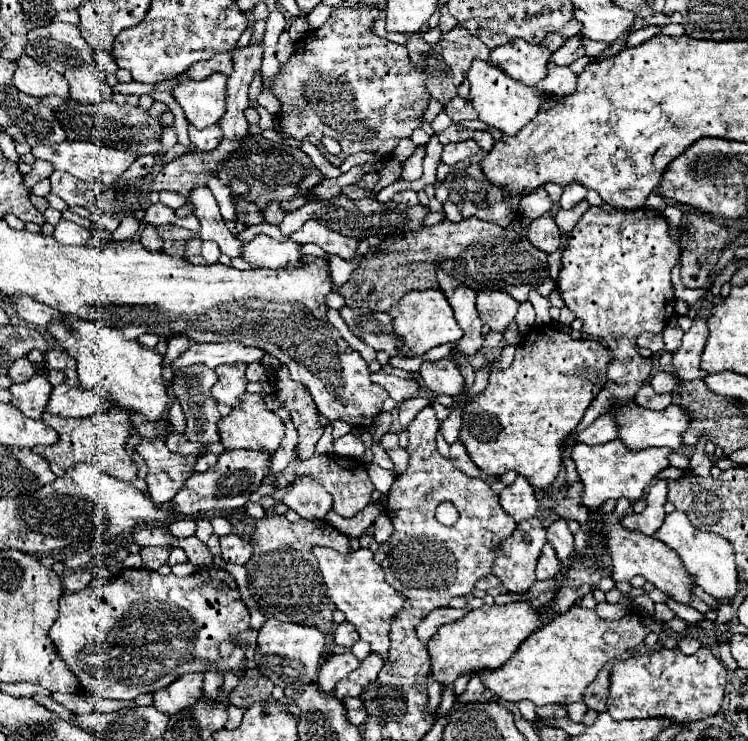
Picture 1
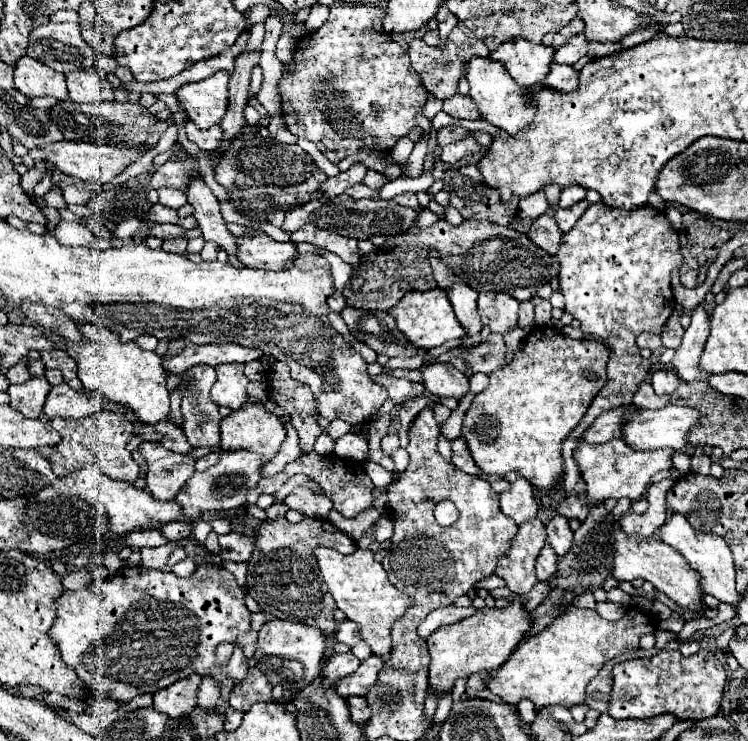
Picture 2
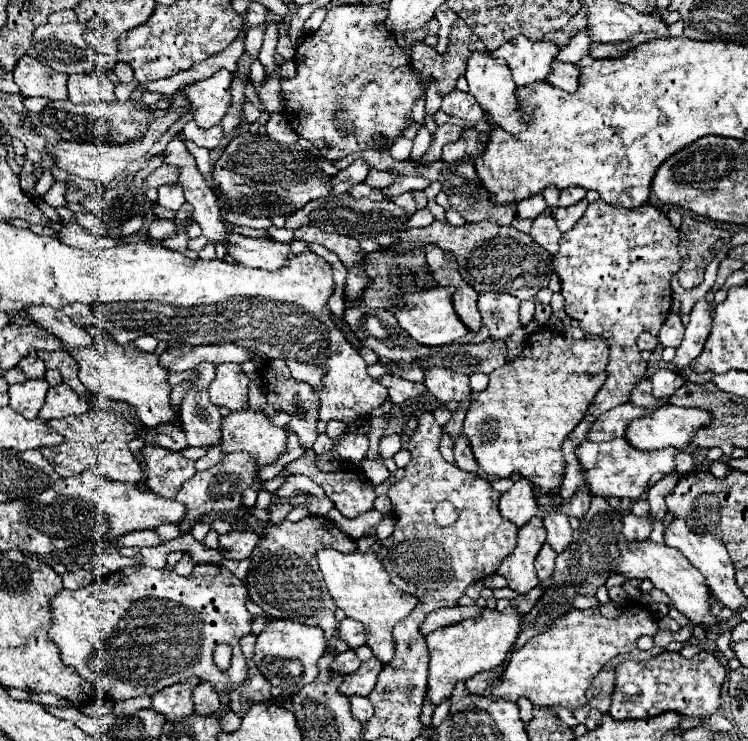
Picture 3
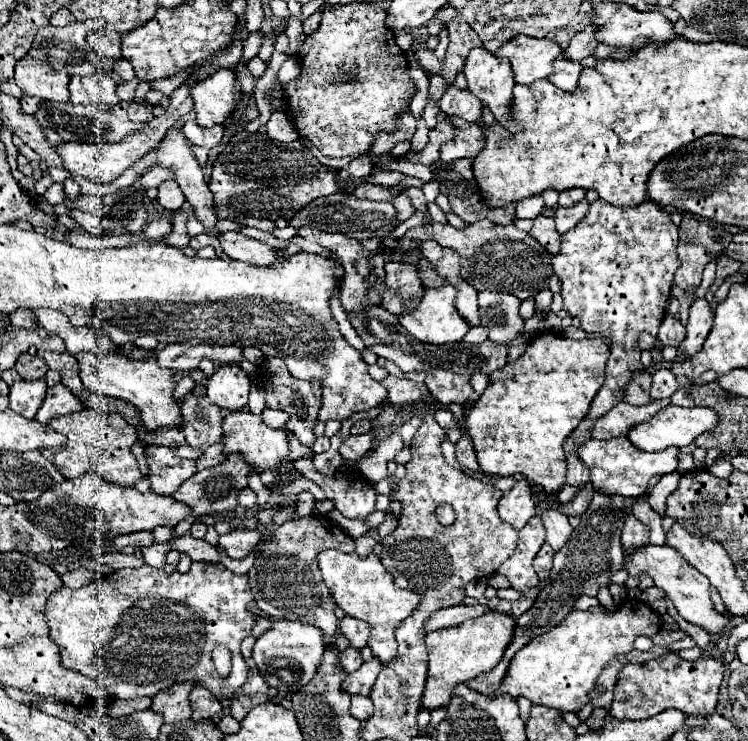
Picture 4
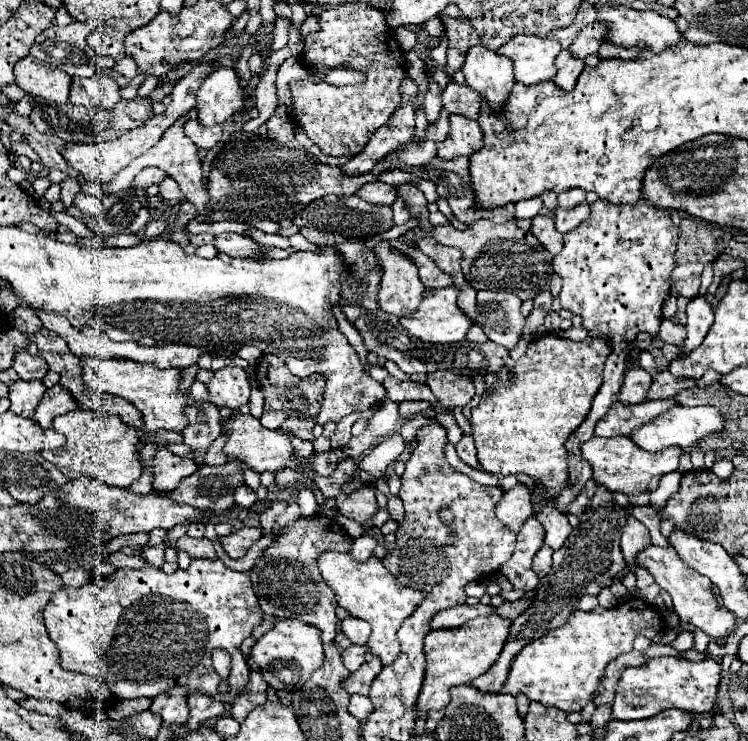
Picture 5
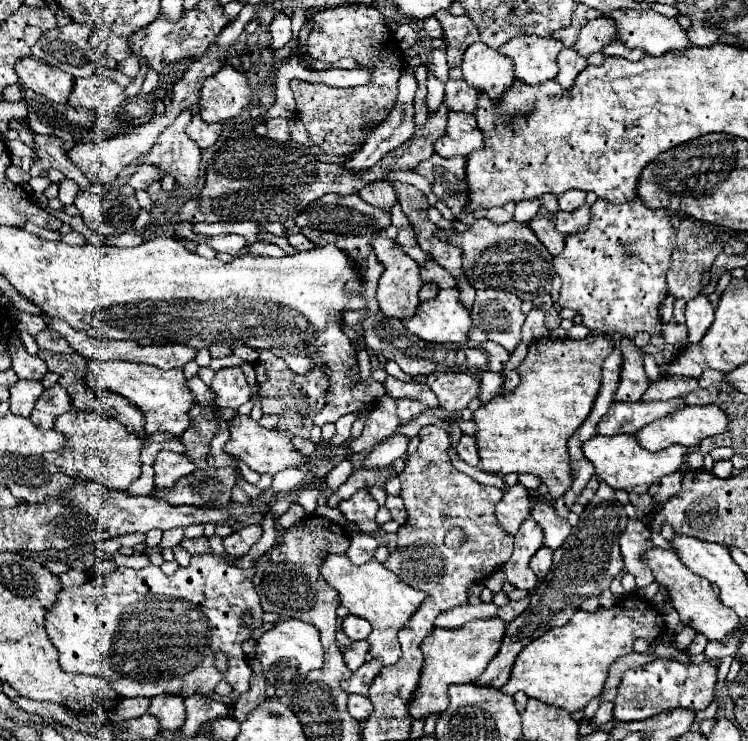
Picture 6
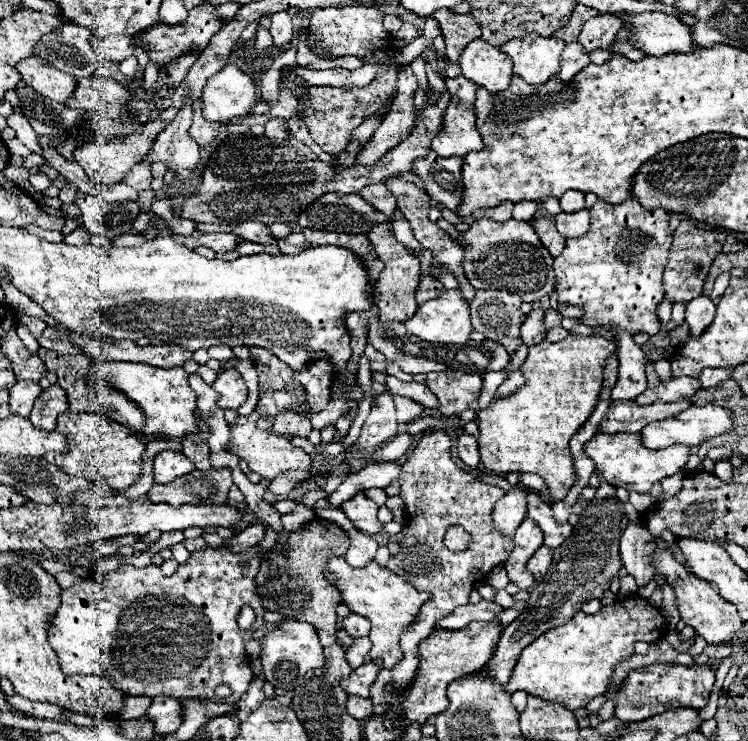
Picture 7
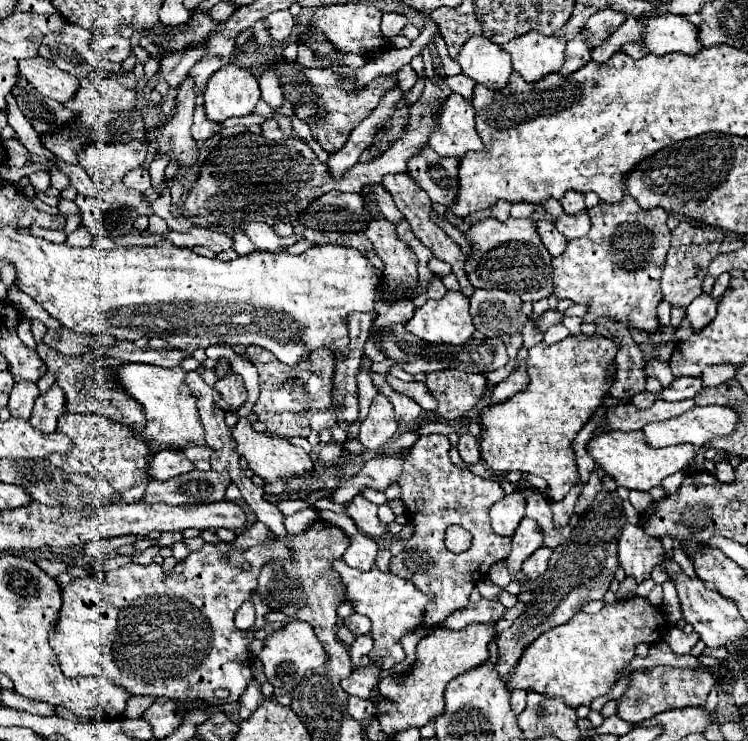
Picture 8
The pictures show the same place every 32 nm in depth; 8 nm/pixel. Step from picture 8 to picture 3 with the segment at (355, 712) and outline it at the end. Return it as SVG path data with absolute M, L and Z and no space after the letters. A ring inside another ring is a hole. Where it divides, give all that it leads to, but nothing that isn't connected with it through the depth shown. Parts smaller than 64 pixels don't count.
M350 696L350 704L352 704L352 716L362 724L366 720L370 720L370 716L374 714L374 708L372 708L370 700L364 698L364 696Z

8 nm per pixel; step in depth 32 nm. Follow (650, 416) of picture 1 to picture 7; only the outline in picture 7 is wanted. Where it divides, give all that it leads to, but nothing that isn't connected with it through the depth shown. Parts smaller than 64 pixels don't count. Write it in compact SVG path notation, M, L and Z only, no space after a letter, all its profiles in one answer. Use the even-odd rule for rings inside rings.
M706 404L706 406L690 406L688 410L658 420L658 422L650 422L642 428L640 436L642 436L642 444L646 444L650 450L660 450L666 448L670 444L684 444L684 446L700 446L704 440L710 440L718 434L730 432L732 428L732 414L726 408L720 408L716 404Z

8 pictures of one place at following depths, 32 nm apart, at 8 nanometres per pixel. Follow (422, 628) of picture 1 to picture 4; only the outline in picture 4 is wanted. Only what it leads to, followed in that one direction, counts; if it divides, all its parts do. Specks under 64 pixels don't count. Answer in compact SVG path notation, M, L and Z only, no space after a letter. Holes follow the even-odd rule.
M452 606L452 608L442 608L436 610L434 616L430 616L430 620L426 620L426 632L434 632L438 628L448 628L454 624L462 624L468 618L476 618L482 616L488 608L486 606Z

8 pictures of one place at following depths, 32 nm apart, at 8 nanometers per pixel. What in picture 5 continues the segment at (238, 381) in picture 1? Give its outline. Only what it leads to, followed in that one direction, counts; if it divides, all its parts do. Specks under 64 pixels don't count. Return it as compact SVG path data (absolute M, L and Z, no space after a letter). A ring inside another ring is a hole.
M226 366L216 370L208 382L208 396L210 402L216 404L218 408L226 406L236 412L240 406L248 404L250 396L248 374L238 366Z

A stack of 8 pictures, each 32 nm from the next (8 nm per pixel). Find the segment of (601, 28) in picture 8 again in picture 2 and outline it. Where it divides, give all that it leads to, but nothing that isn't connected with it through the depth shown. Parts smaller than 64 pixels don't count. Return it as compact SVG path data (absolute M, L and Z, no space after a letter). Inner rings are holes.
M584 34L572 36L562 48L554 52L554 62L556 64L576 64L586 54L586 44L588 40Z

